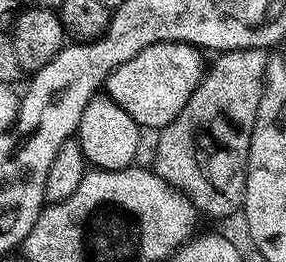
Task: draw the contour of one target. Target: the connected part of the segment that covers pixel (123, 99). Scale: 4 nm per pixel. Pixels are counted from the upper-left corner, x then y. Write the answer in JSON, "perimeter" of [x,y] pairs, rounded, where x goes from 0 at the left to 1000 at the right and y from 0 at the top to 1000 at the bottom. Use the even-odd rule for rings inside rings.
{"perimeter":[[[549,160],[476,198],[462,229],[420,244],[420,260],[388,275],[364,317],[367,355],[406,397],[420,397],[420,412],[434,412],[434,427],[448,427],[448,443],[462,443],[462,458],[490,489],[510,489],[510,481],[563,489],[601,458],[615,458],[643,397],[657,397],[671,351],[703,321],[713,294],[706,218],[713,218],[710,195],[689,176],[661,176],[654,160]]]}

